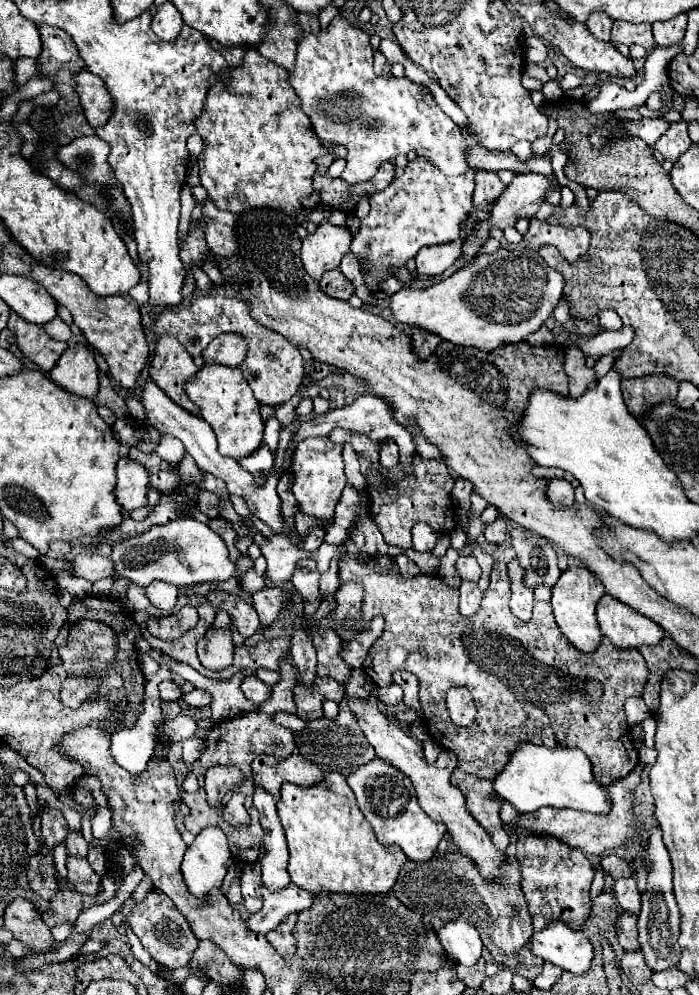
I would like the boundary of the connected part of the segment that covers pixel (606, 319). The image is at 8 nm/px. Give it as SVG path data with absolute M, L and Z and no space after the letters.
M603 310L599 312L599 324L605 328L605 330L619 330L623 326L621 318L617 316L617 312L613 310Z

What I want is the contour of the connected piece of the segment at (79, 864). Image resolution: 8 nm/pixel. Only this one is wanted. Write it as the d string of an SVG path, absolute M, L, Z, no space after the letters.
M69 854L65 866L67 866L67 880L73 884L77 892L87 896L97 896L101 892L101 878L95 874L87 858Z

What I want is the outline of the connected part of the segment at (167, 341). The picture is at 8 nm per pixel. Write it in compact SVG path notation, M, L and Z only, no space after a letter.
M163 336L157 340L153 358L149 362L151 380L181 408L191 414L199 414L197 406L187 398L183 390L183 380L189 380L199 368L177 338Z

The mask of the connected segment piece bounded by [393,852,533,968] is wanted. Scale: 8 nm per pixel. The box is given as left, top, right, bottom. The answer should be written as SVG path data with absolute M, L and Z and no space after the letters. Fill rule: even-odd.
M447 852L443 858L433 856L433 860L425 864L407 862L405 868L401 870L401 876L393 892L399 892L397 900L401 900L403 904L421 914L433 914L441 920L457 920L457 918L467 920L479 930L485 948L491 952L497 964L503 964L505 968L517 968L519 964L517 954L533 934L527 902L519 886L519 876L521 876L519 864L517 858L513 858L509 860L509 872L505 874L505 880L489 884L473 868L471 860L465 860L459 852ZM457 862L459 862L459 872L457 872Z

